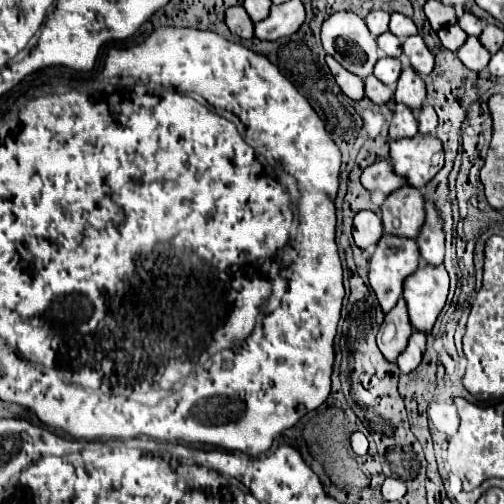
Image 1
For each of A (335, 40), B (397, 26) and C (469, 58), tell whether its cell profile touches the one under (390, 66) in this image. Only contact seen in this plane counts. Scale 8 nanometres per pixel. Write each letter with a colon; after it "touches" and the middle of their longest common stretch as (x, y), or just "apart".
A: touches (375, 64)
B: apart
C: apart

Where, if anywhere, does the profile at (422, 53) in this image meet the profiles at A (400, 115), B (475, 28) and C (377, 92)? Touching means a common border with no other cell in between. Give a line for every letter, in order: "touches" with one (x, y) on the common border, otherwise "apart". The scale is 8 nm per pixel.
A: apart
B: apart
C: apart

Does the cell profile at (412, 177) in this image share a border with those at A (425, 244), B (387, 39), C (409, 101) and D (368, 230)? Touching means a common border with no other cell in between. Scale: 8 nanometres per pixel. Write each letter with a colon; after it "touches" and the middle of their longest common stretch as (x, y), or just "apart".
A: apart
B: apart
C: apart
D: apart

